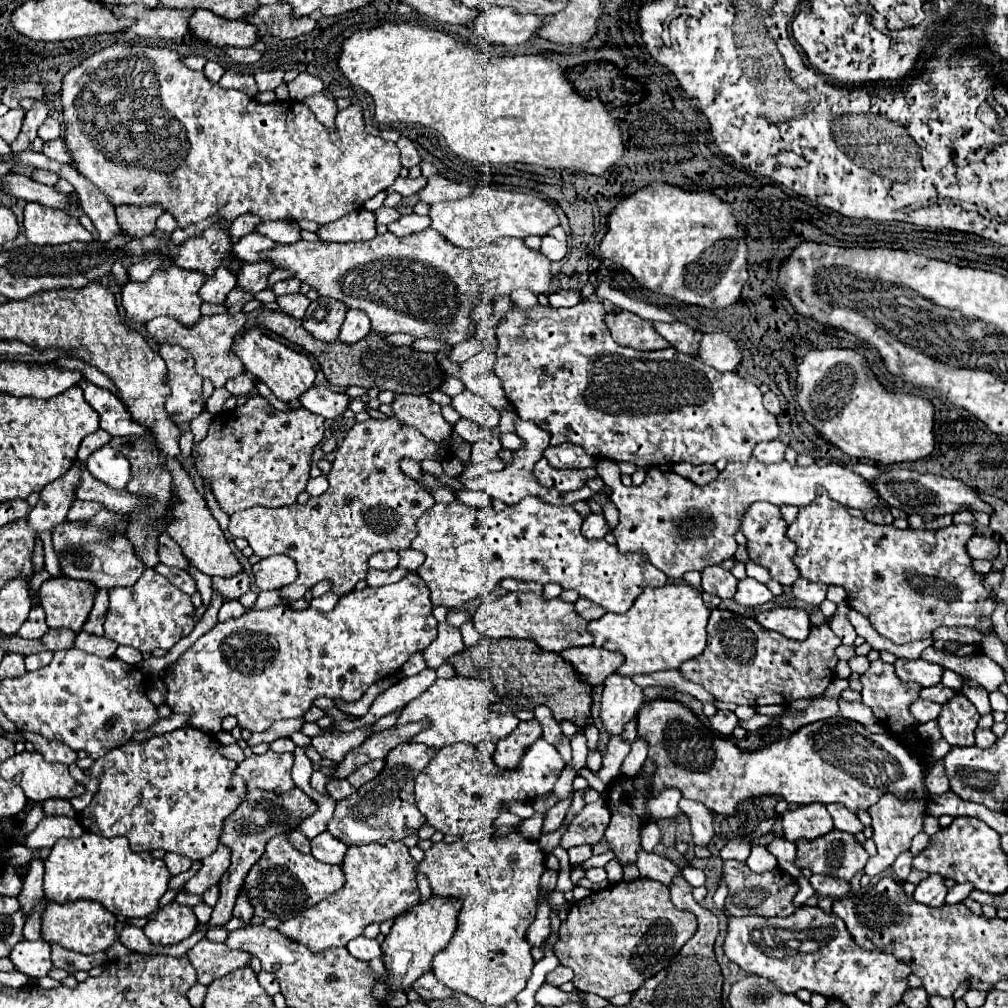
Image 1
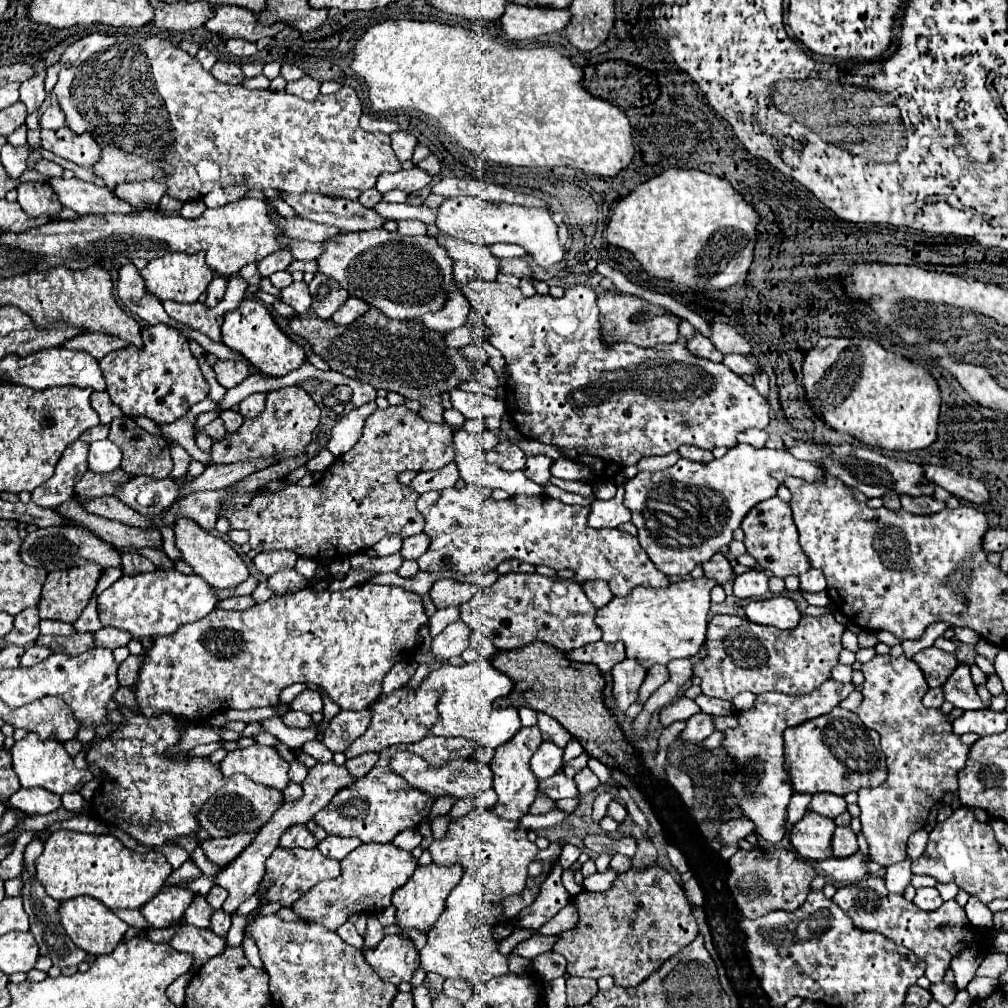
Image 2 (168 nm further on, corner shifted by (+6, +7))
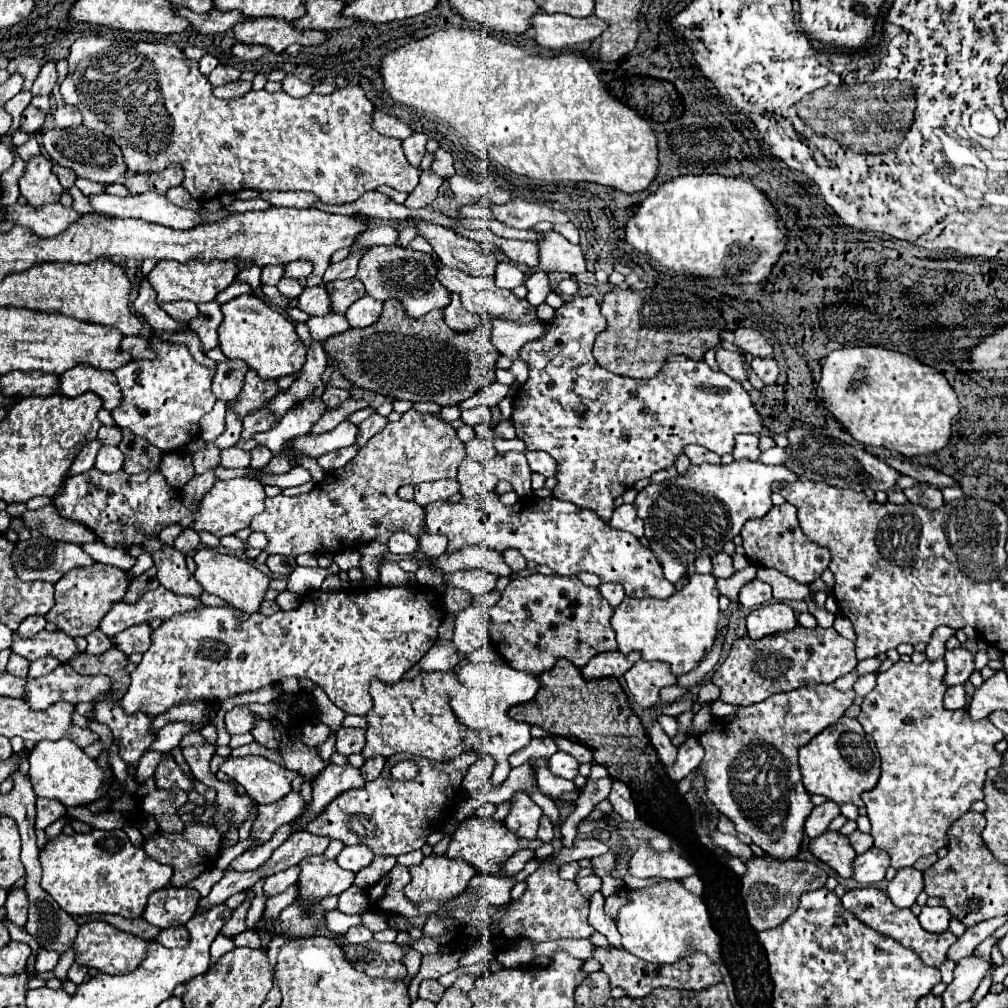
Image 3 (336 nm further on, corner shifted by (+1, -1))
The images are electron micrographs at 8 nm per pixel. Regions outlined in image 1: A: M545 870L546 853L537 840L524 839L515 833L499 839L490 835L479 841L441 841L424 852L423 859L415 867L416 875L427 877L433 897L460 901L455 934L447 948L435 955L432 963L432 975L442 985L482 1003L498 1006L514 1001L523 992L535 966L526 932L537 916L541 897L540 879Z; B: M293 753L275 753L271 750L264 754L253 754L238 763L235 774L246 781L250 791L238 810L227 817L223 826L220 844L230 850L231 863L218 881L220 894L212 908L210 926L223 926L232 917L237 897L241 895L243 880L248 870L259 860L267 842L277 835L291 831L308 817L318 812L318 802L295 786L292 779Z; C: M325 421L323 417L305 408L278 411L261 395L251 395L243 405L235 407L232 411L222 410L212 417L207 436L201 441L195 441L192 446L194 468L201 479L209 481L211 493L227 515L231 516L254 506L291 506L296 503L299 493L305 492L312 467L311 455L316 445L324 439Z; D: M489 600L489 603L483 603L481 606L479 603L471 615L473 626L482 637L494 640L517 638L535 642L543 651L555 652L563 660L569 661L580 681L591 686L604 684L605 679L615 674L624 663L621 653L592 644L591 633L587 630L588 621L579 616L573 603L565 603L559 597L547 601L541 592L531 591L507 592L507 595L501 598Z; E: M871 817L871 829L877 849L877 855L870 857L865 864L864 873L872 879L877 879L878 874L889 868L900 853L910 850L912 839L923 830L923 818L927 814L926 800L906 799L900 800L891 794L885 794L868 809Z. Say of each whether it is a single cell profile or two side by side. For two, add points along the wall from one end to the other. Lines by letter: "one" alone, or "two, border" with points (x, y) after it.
A: one
B: two, border (295, 786), (280, 793), (264, 791), (256, 787), (250, 790)
C: one
D: two, border (592, 644), (564, 648), (558, 654)
E: one

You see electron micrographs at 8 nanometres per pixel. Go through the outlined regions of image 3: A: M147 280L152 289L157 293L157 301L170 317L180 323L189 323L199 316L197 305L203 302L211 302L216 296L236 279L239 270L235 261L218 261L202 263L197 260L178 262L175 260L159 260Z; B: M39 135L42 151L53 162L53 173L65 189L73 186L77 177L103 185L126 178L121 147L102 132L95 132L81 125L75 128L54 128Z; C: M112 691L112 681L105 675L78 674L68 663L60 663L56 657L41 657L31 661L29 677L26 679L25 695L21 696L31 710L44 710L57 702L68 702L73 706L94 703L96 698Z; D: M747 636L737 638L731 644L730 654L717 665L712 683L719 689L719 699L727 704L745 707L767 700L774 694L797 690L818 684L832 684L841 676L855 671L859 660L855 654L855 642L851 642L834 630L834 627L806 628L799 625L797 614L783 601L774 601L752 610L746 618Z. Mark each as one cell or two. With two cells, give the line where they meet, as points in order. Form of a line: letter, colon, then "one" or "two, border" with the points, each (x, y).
A: two, border (159, 303), (183, 299), (191, 300), (196, 305)
B: two, border (53, 163), (68, 167), (77, 176)
C: two, border (61, 663), (47, 673), (37, 677), (29, 677)
D: two, border (799, 625), (788, 631), (772, 633), (759, 638), (747, 635)

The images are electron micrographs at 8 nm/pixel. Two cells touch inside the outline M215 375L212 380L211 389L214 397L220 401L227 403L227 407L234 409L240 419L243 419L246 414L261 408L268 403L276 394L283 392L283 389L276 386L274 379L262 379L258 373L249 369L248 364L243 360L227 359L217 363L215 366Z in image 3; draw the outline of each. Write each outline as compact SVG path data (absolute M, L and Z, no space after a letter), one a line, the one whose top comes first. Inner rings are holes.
M227 359L217 363L211 389L214 397L224 403L230 403L238 398L249 370L248 364L243 360Z
M249 369L238 398L227 403L227 407L233 408L239 418L243 419L246 414L261 408L280 392L283 389L276 386L274 379L262 379L257 372Z

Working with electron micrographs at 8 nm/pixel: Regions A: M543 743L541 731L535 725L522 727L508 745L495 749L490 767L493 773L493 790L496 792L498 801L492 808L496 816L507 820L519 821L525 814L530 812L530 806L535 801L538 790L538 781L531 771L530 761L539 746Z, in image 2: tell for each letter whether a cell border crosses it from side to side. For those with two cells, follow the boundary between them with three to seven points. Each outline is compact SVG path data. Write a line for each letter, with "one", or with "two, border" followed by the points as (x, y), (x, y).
A: one

